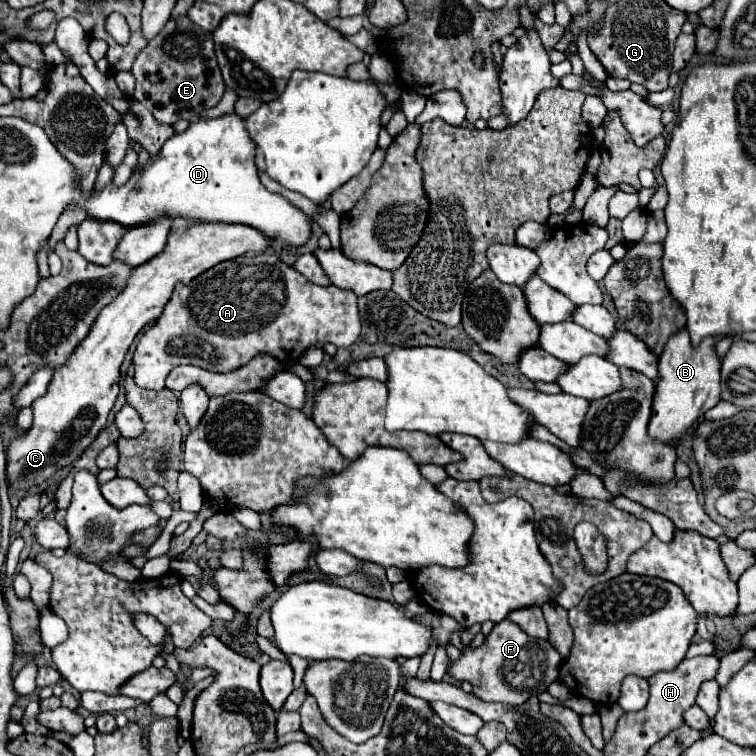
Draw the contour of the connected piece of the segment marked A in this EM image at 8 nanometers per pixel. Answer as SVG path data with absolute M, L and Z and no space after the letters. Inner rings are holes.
M248 253L248 255L240 255L240 257L232 259L232 261L218 263L218 265L214 265L212 269L204 271L204 273L198 275L188 287L184 287L184 285L178 285L178 287L176 287L176 291L172 293L172 299L170 299L168 305L164 307L164 313L158 317L158 321L156 321L152 327L148 327L148 329L144 331L144 335L140 337L140 341L138 341L138 345L136 345L136 351L134 351L134 381L136 381L136 385L140 385L140 387L144 387L144 389L160 391L160 389L164 389L164 381L166 381L168 373L170 373L174 367L178 367L178 365L194 365L194 367L202 367L202 369L206 369L206 371L226 373L226 371L234 371L236 367L246 365L250 359L254 359L254 357L260 355L260 353L272 355L272 357L278 359L280 363L290 365L290 363L296 363L296 361L302 357L302 353L304 353L306 349L310 349L310 347L318 347L318 349L320 349L324 343L332 343L332 345L336 345L336 347L350 347L350 345L358 339L358 335L360 335L360 317L358 317L356 301L358 301L358 297L356 297L352 291L344 291L344 289L338 289L338 287L334 287L334 285L330 285L330 287L320 287L320 285L308 281L308 279L306 279L302 273L298 273L294 267L286 265L284 261L280 261L276 255L270 255L270 253Z

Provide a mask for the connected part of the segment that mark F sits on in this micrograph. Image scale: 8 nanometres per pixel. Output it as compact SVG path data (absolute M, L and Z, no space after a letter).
M510 621L496 623L484 643L474 649L462 651L456 661L450 661L448 675L456 681L472 683L472 693L482 701L496 701L508 705L522 705L532 695L540 695L552 681L558 679L562 657L550 641L528 637L520 627Z

